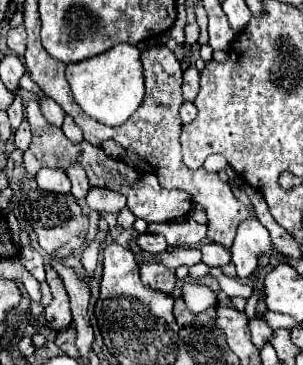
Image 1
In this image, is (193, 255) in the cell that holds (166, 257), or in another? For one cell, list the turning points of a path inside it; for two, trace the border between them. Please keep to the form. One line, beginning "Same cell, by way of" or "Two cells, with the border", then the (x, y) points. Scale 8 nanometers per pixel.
Same cell, by way of (179, 260)

